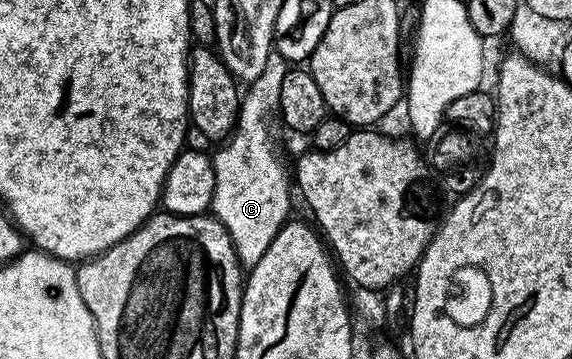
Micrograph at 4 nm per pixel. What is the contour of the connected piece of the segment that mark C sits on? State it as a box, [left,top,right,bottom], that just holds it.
[212,49,292,270]

